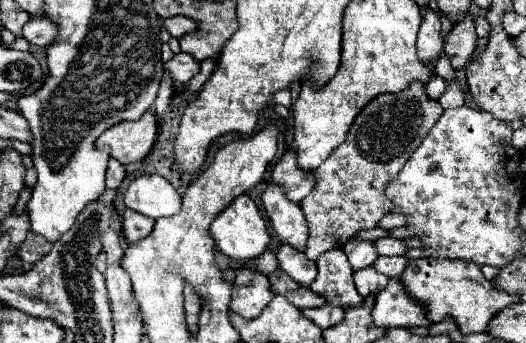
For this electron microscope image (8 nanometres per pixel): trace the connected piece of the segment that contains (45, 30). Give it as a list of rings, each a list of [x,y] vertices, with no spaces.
[[[47,18],[29,20],[23,26],[23,38],[27,38],[35,46],[49,46],[57,38],[57,34],[59,34],[57,22],[47,20]]]

